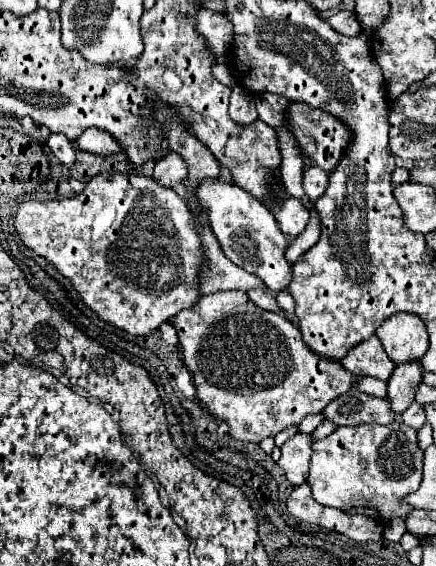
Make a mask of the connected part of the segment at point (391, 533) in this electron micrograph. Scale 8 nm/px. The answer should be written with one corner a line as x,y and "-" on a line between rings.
390,520
384,524
384,538
390,542
400,542
404,532
406,532
404,520

